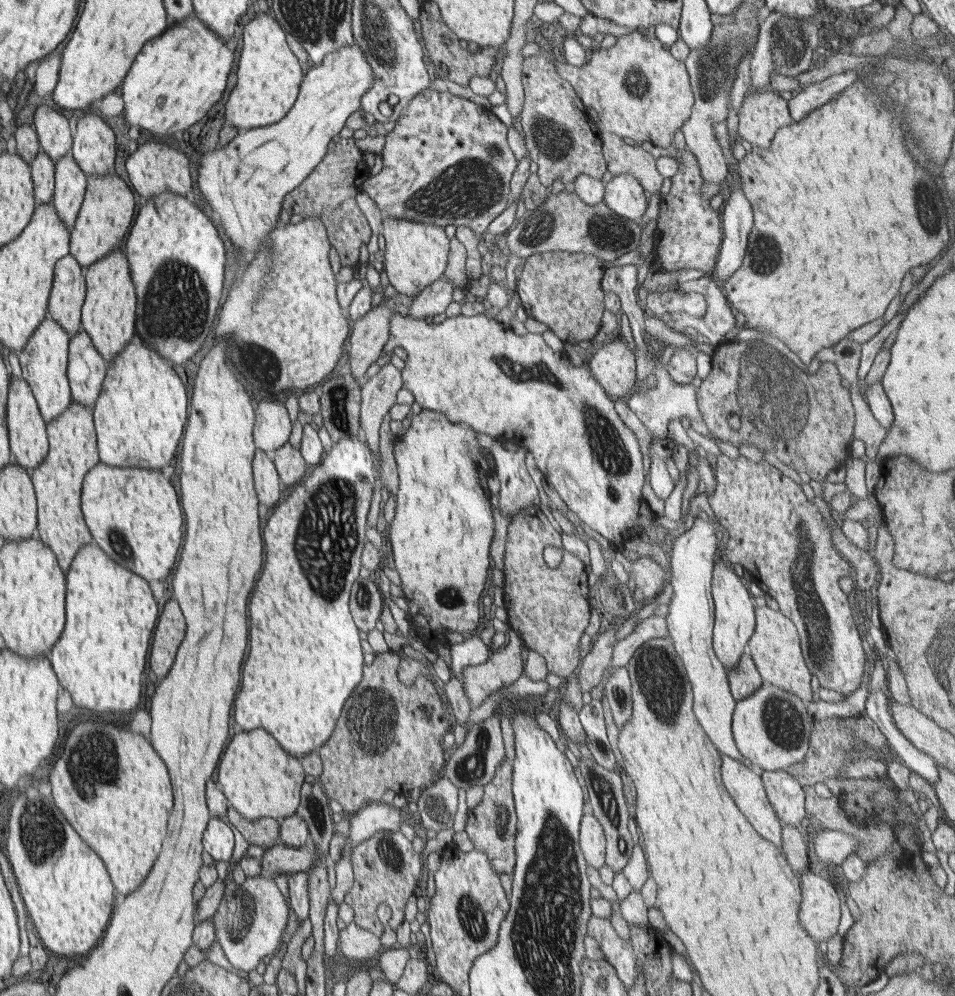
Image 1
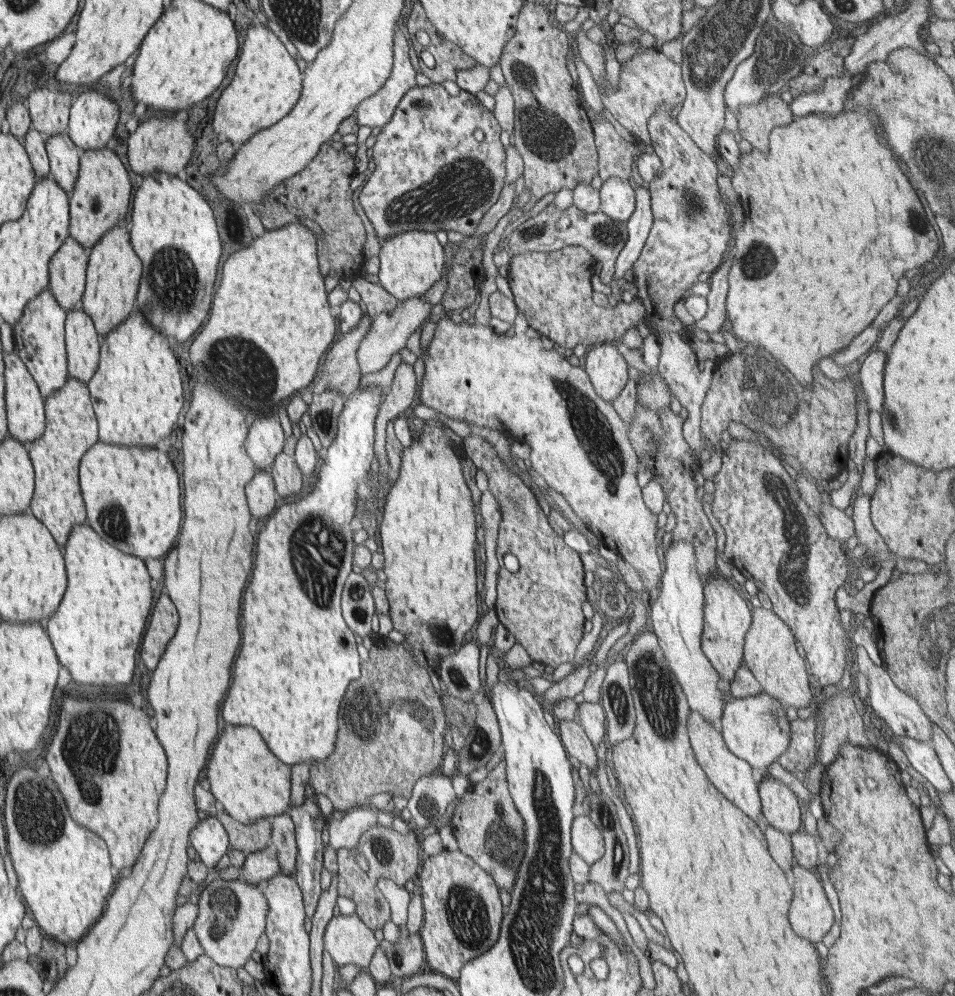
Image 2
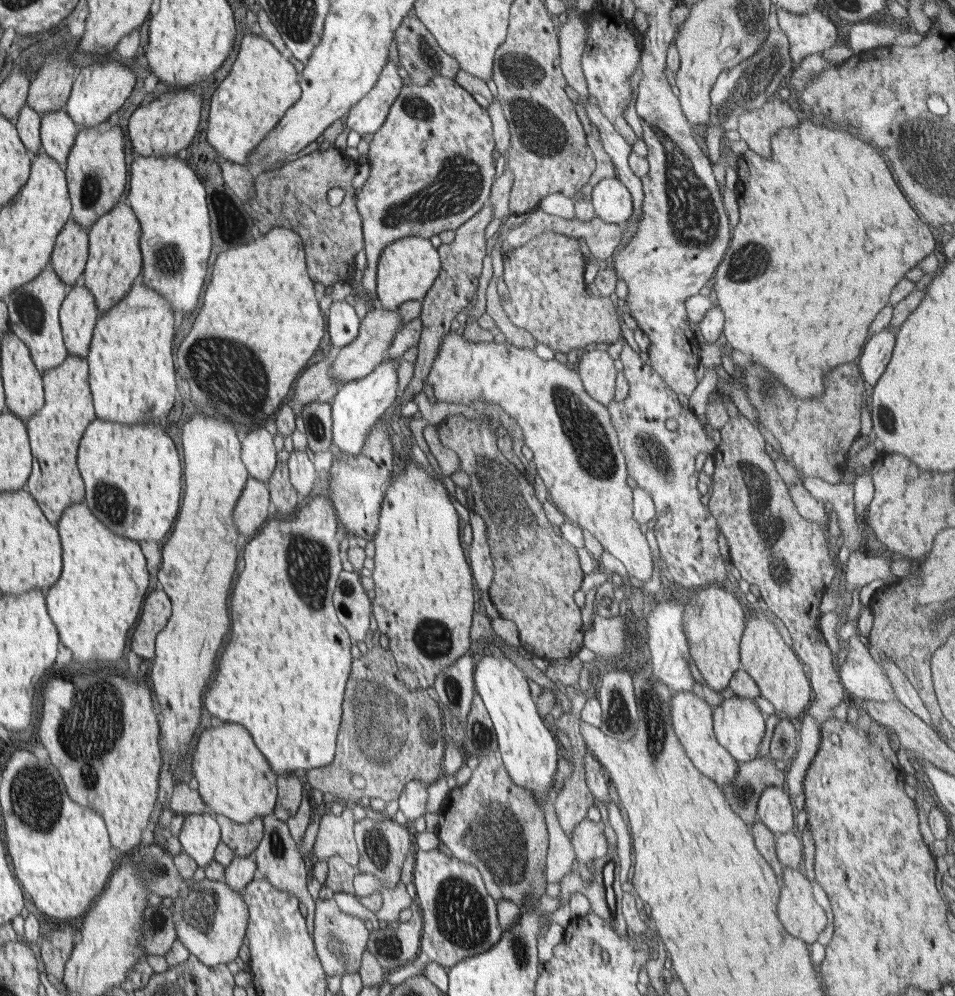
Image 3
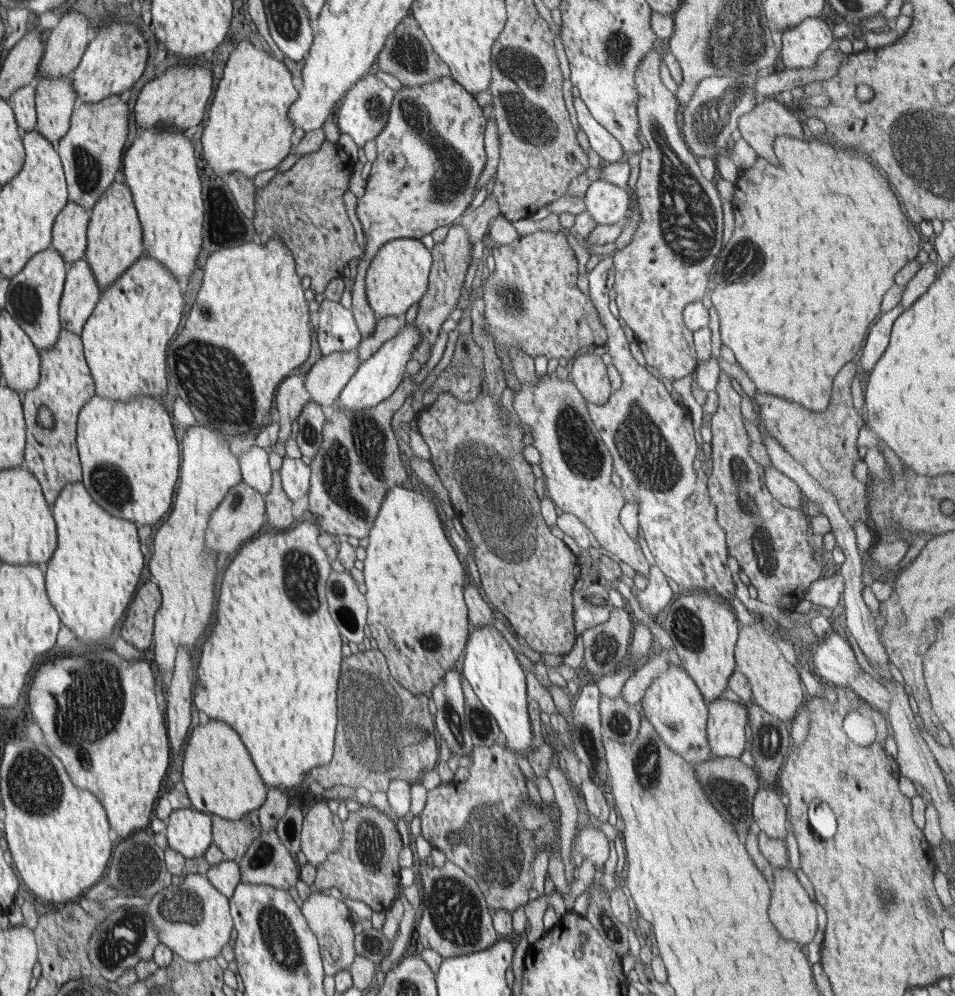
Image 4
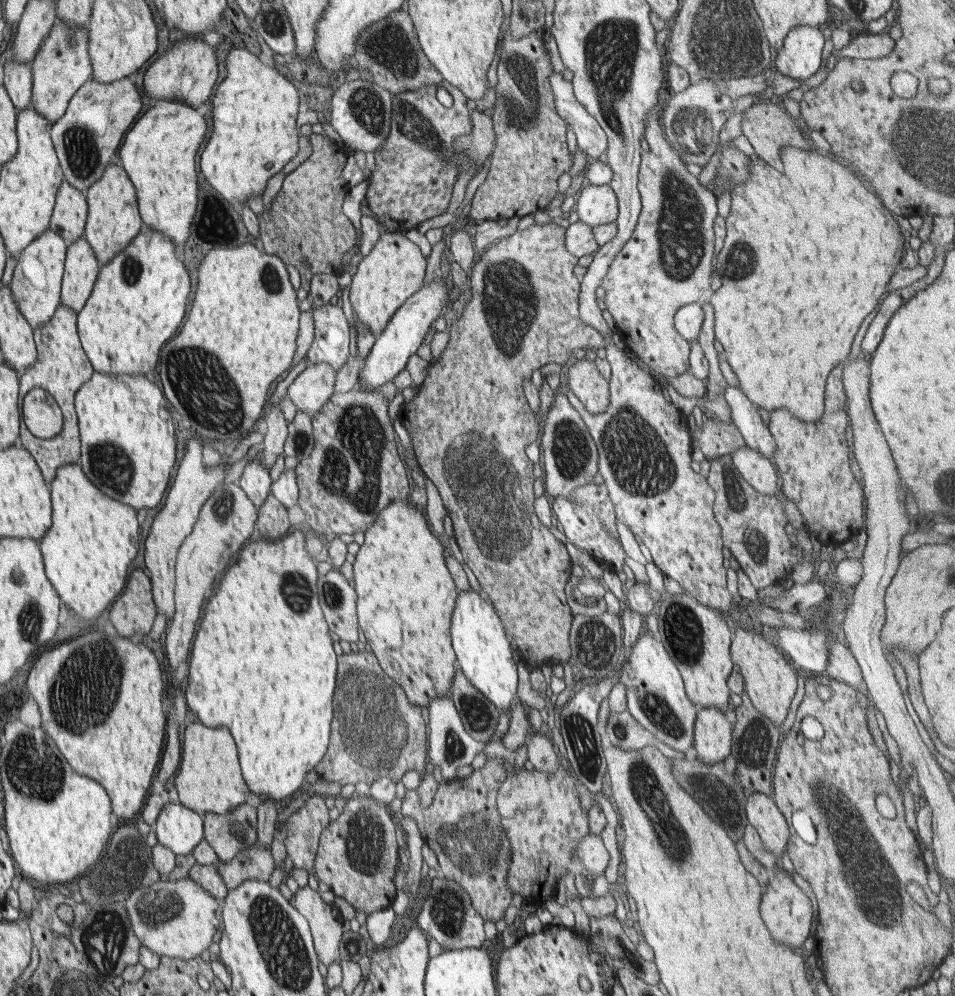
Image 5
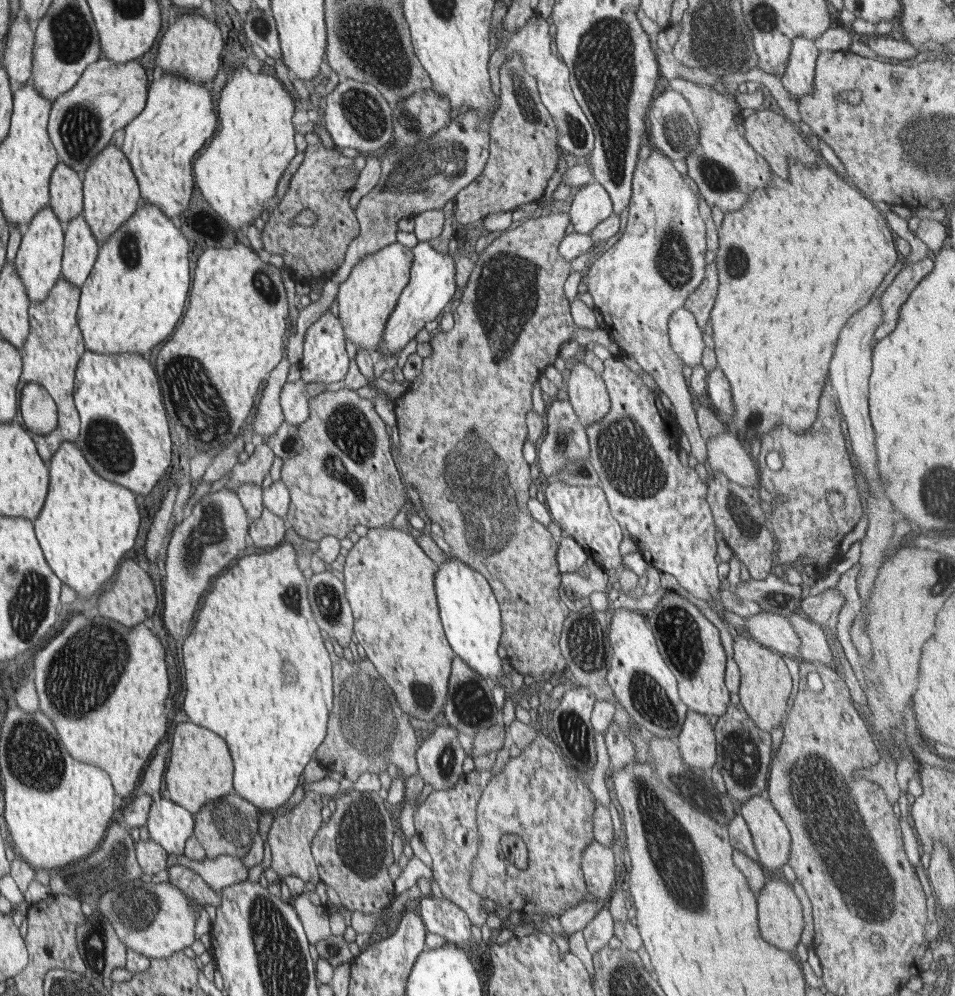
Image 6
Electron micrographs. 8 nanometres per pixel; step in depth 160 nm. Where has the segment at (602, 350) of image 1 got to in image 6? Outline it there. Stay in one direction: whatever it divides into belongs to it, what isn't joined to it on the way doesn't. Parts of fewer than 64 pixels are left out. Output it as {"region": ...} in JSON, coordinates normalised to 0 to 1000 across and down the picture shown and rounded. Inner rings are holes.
{"region":[[[605,363],[602,366],[595,373],[592,387],[602,416],[612,428],[616,428],[638,415],[640,401],[628,377],[624,377],[614,365]]]}

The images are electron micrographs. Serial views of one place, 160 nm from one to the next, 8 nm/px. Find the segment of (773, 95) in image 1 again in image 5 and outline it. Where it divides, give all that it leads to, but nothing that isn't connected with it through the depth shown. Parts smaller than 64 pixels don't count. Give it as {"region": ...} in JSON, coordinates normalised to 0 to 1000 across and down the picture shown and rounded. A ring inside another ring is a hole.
{"region":[[[813,99],[805,102],[797,102],[795,105],[787,105],[778,113],[776,120],[779,137],[788,146],[791,157],[802,162],[808,169],[819,174],[821,171],[818,162],[818,151],[822,147],[832,147],[841,152],[849,151],[849,146],[842,139],[842,132],[838,129],[838,122],[831,119],[825,111]]]}

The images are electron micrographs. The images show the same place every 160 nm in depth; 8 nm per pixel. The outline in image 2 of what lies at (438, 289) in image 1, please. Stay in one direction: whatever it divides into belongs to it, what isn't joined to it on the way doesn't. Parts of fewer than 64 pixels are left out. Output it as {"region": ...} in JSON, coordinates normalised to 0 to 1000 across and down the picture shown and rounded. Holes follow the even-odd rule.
{"region":[[[437,297],[418,302],[413,311],[401,313],[396,317],[390,317],[387,332],[377,344],[377,350],[373,354],[378,377],[394,374],[402,370],[407,365],[409,358],[425,348],[425,343],[432,333],[441,326],[444,326],[452,313],[452,308],[452,304],[449,304],[441,297]]]}

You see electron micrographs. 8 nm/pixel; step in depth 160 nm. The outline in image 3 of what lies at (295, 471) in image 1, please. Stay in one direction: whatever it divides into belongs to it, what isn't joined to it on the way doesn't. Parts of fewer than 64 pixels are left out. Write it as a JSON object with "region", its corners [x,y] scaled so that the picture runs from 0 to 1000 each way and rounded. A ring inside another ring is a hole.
{"region":[[[291,464],[285,479],[280,484],[285,506],[291,516],[304,516],[310,510],[312,494],[304,484],[301,464]]]}

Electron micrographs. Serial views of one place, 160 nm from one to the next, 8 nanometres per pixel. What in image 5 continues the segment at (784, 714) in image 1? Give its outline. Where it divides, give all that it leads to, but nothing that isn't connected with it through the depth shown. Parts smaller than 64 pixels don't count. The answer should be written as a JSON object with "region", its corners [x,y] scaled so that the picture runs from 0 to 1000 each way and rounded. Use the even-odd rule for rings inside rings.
{"region":[[[731,711],[726,749],[731,762],[746,767],[765,758],[768,727],[760,722],[759,712]]]}

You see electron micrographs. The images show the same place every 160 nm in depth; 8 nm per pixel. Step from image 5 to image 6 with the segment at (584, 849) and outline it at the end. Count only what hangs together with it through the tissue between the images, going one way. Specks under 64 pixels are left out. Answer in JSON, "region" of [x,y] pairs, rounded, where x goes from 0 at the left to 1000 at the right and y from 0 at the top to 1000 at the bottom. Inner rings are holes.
{"region":[[[623,842],[609,857],[608,870],[616,896],[623,902],[638,902],[644,893],[646,855]]]}

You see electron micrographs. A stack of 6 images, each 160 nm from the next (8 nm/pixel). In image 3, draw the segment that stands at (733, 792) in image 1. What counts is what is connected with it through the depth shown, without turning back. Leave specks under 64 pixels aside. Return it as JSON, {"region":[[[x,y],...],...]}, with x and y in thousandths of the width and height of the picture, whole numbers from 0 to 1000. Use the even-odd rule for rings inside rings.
{"region":[[[731,693],[705,694],[703,725],[726,768],[753,789],[766,787],[774,772],[774,765],[751,744],[747,734],[747,711],[737,704],[736,698]]]}

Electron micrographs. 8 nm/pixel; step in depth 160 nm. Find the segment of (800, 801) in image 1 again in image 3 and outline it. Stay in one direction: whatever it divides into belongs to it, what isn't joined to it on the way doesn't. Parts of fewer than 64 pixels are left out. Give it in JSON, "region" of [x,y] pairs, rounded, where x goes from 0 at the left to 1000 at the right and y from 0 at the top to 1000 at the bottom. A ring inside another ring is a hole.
{"region":[[[802,790],[793,808],[794,823],[813,839],[834,832],[834,811],[822,790]]]}

